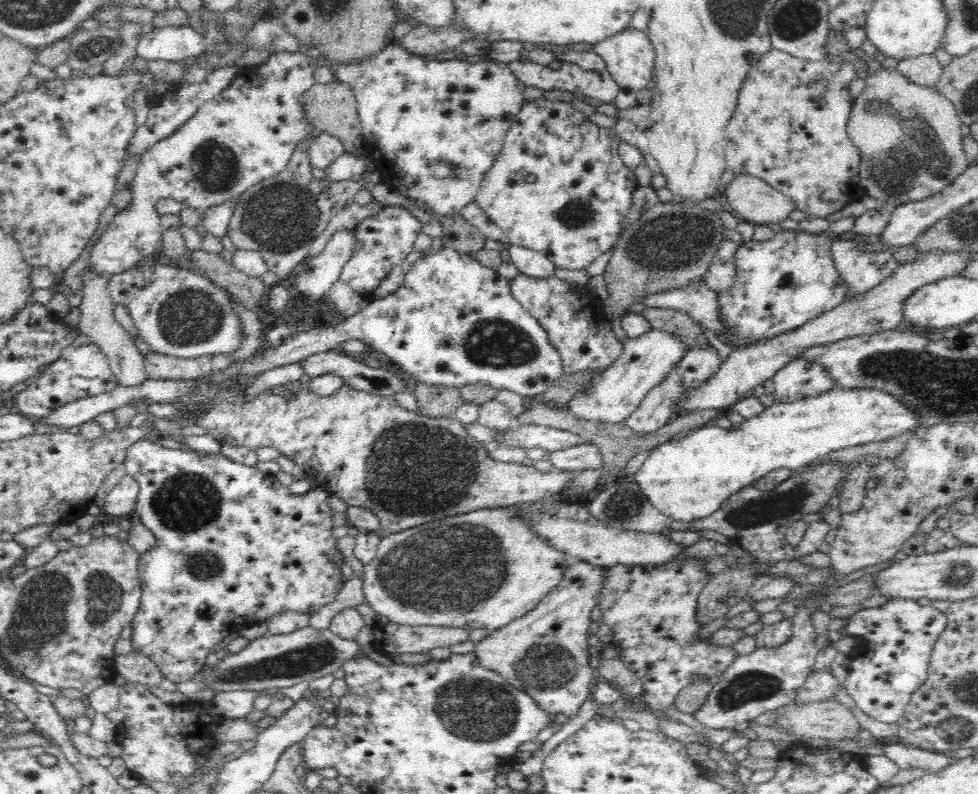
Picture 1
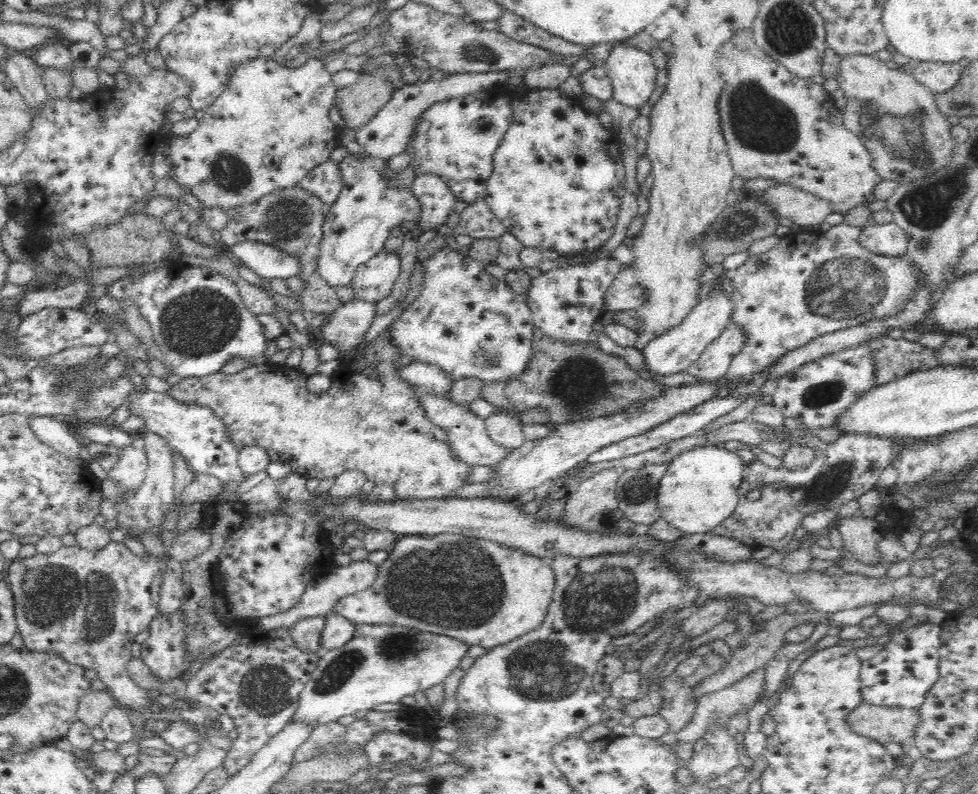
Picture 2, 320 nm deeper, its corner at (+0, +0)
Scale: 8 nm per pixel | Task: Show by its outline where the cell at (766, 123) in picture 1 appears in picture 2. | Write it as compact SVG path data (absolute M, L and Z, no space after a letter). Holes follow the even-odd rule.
M751 28L736 31L718 50L714 69L724 81L718 109L735 177L767 180L770 188L764 190L761 200L768 203L773 212L801 227L821 226L832 212L845 214L856 206L868 207L875 202L872 192L883 179L876 173L866 144L845 127L844 110L836 108L832 96L822 85L812 78L792 77L786 67L767 57L755 44Z

